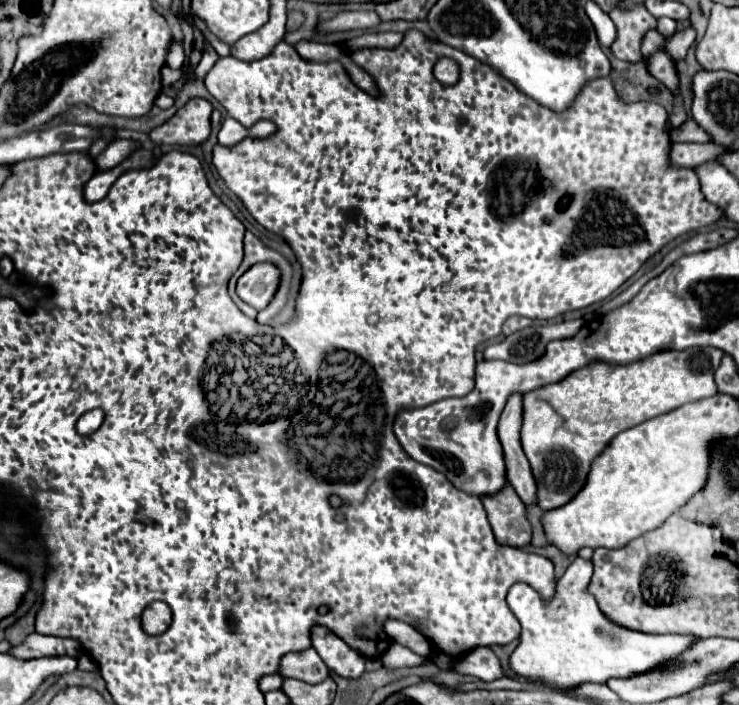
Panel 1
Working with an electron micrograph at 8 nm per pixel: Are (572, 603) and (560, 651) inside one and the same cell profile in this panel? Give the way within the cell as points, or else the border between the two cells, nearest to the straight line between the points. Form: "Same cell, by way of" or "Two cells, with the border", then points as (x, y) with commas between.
Same cell, by way of (575, 622), (565, 645)

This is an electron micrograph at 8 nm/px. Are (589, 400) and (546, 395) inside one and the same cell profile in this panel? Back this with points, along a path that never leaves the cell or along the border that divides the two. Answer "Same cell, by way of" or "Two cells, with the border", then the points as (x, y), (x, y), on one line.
Same cell, by way of (562, 397)

